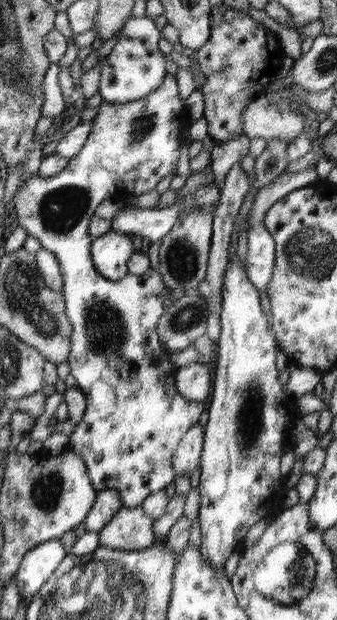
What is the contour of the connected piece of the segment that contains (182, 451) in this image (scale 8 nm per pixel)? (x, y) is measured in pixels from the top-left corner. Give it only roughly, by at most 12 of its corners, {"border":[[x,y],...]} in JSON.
{"border":[[204,428],[184,434],[172,456],[175,477],[200,465]]}

